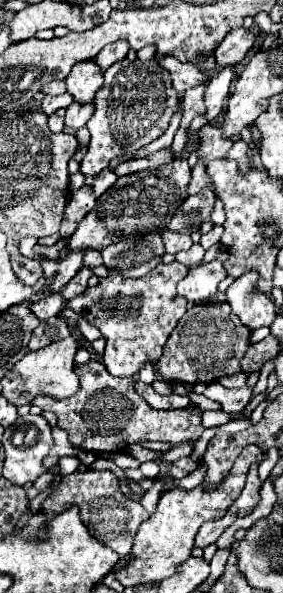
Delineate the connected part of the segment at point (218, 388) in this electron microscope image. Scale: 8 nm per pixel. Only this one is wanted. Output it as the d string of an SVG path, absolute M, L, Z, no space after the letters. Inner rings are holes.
M210 383L204 391L204 397L216 401L222 405L224 413L230 415L238 415L250 401L252 397L252 389L250 387L242 387L242 389L226 389L220 383Z

